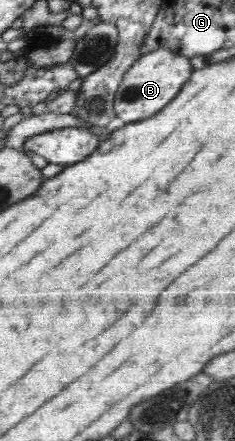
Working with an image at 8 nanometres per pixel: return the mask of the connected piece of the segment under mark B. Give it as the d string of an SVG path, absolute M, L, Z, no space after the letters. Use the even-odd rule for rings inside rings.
M159 47L151 53L146 53L135 60L135 63L129 67L127 73L121 79L121 85L117 89L114 100L114 111L116 116L123 121L123 123L130 124L148 117L154 113L162 111L177 95L182 85L190 78L190 75L195 71L193 66L189 63L190 58L179 53L171 51L169 47Z

